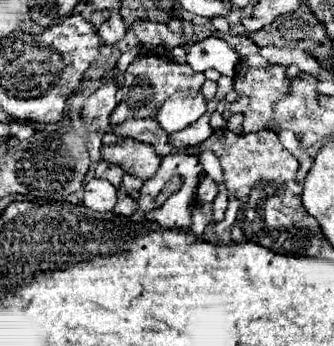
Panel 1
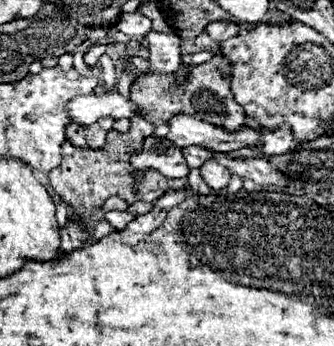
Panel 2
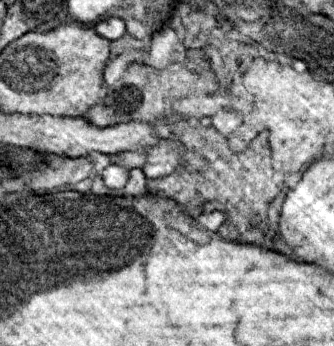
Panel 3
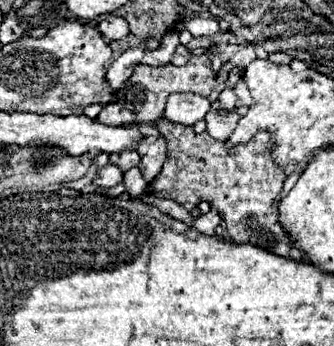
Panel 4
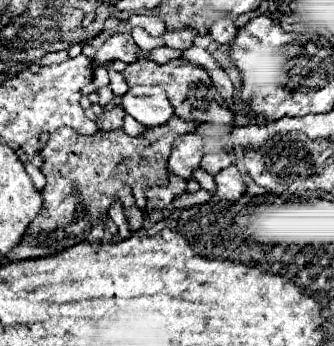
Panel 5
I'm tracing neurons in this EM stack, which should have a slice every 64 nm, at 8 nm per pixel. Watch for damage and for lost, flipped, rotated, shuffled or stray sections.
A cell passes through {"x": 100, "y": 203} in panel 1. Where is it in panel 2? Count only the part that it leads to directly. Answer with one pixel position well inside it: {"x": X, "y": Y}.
{"x": 216, "y": 177}

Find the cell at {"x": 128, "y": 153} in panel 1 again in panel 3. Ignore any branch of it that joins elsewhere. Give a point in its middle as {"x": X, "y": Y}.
{"x": 162, "y": 158}

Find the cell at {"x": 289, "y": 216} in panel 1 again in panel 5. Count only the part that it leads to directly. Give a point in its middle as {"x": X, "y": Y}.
{"x": 81, "y": 172}

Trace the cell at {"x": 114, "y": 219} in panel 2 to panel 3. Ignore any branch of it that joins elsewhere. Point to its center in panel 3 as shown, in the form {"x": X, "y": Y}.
{"x": 213, "y": 222}

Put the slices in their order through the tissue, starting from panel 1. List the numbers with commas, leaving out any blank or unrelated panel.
1, 5, 4, 3, 2

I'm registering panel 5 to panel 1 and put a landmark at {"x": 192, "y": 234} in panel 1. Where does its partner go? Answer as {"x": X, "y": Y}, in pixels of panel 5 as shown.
{"x": 139, "y": 233}

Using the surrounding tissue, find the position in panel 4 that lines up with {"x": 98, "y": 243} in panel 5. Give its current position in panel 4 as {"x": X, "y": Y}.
{"x": 233, "y": 243}

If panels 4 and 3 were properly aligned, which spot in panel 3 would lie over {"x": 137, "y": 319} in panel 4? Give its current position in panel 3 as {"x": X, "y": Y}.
{"x": 132, "y": 318}

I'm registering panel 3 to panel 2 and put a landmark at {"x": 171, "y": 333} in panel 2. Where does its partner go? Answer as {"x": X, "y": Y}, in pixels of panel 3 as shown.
{"x": 160, "y": 332}

